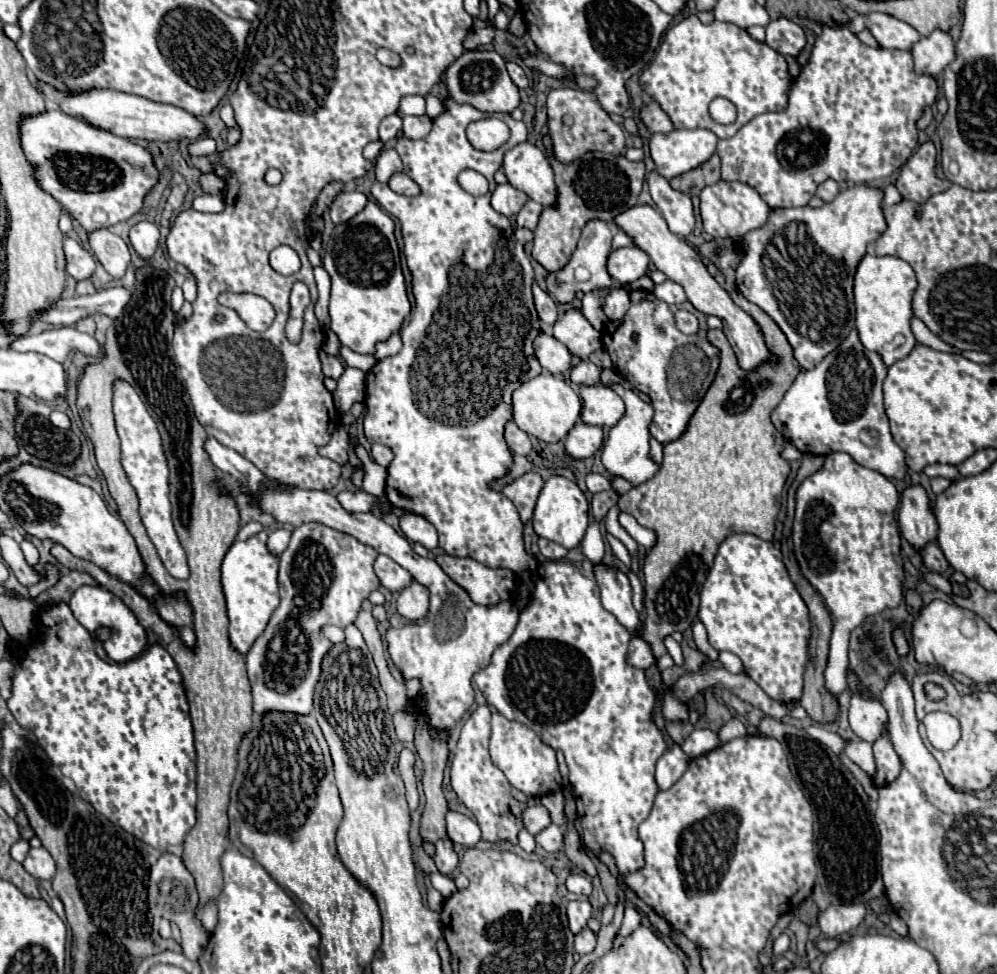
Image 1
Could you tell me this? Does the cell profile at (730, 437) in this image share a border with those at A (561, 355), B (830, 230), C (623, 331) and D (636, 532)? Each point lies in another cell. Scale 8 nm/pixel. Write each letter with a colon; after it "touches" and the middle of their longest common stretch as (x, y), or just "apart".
A: apart
B: touches (773, 321)
C: touches (707, 388)
D: touches (642, 525)

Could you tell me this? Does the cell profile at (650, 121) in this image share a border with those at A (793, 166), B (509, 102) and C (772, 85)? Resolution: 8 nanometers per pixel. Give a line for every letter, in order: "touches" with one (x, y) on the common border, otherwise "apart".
A: apart
B: apart
C: touches (665, 113)

